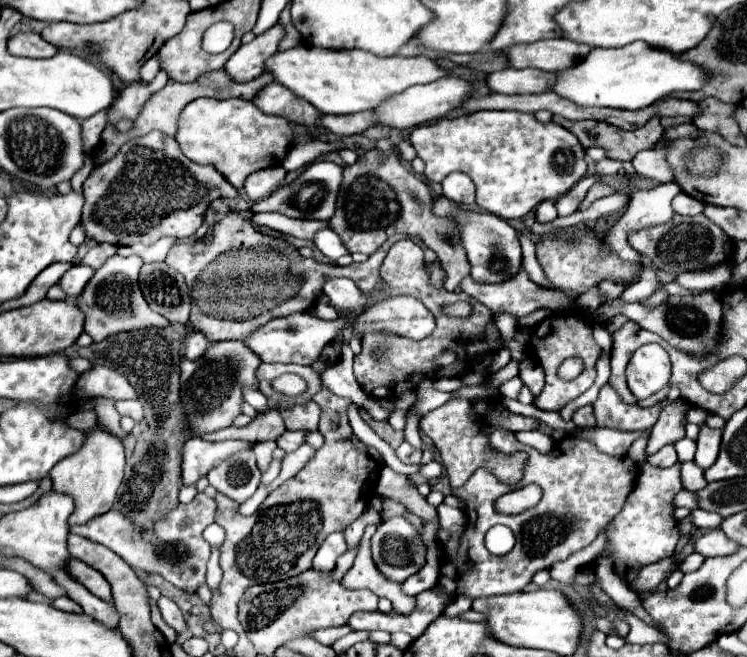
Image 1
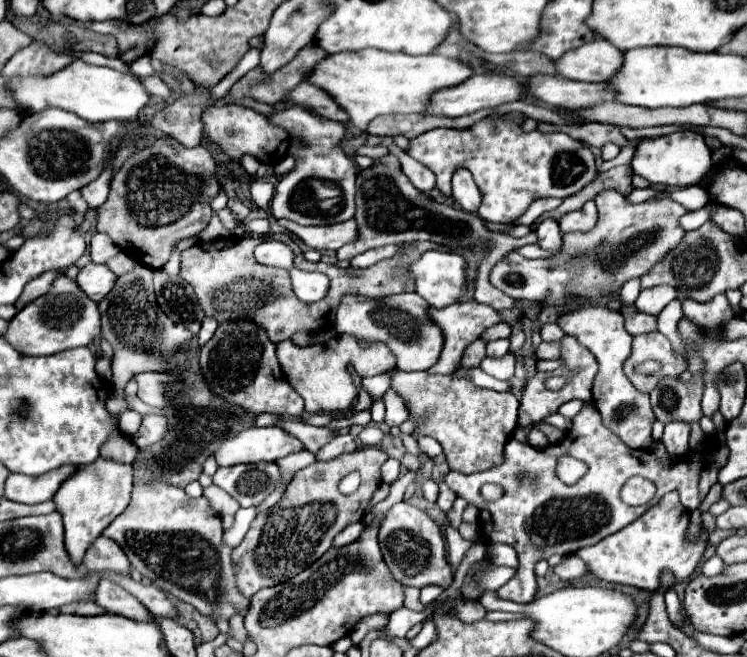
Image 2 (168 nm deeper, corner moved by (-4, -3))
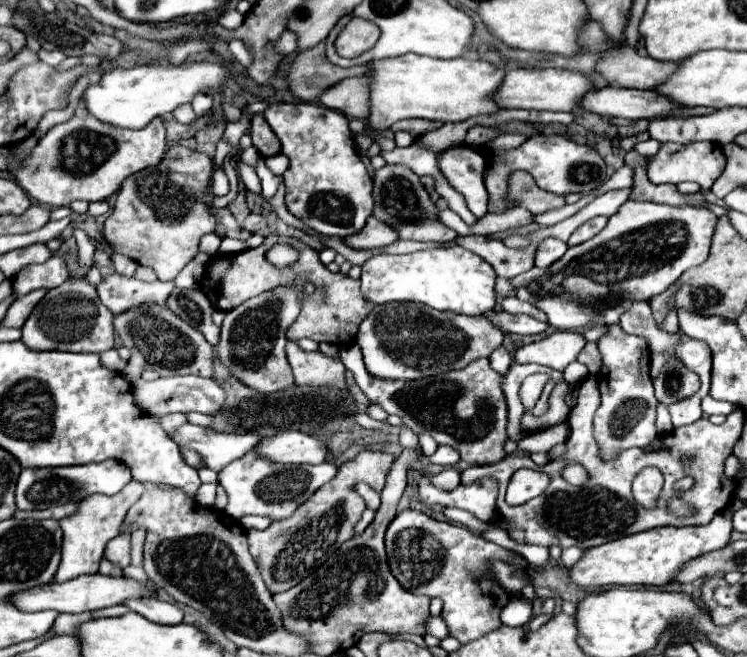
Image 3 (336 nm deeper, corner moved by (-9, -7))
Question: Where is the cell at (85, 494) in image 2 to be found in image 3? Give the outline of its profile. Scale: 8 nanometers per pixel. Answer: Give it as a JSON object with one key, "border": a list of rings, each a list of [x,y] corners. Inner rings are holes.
{"border":[[[130,481],[120,493],[106,497],[106,495],[90,495],[88,499],[80,501],[78,513],[64,517],[60,521],[60,527],[64,531],[64,541],[62,541],[62,559],[60,567],[52,579],[52,583],[62,583],[68,579],[74,579],[78,575],[90,575],[98,571],[98,563],[104,555],[106,543],[120,533],[120,523],[124,521],[126,511],[142,497],[144,485],[138,481]]]}

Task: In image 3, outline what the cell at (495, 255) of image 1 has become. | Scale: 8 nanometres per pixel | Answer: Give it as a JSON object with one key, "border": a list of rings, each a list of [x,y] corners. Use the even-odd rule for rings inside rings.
{"border":[[[628,199],[598,235],[582,245],[568,247],[564,257],[548,269],[532,267],[510,283],[518,291],[518,299],[540,307],[556,329],[576,331],[598,319],[604,325],[614,325],[634,301],[650,301],[676,283],[684,271],[708,259],[716,221],[718,217],[704,207],[672,207]]]}

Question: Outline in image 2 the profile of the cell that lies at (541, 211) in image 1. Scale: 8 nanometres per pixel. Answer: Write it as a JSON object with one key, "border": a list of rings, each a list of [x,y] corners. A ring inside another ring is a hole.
{"border":[[[555,219],[541,221],[537,225],[535,233],[539,237],[539,247],[543,247],[543,249],[557,249],[557,247],[561,247],[561,231],[559,231],[559,223]]]}

